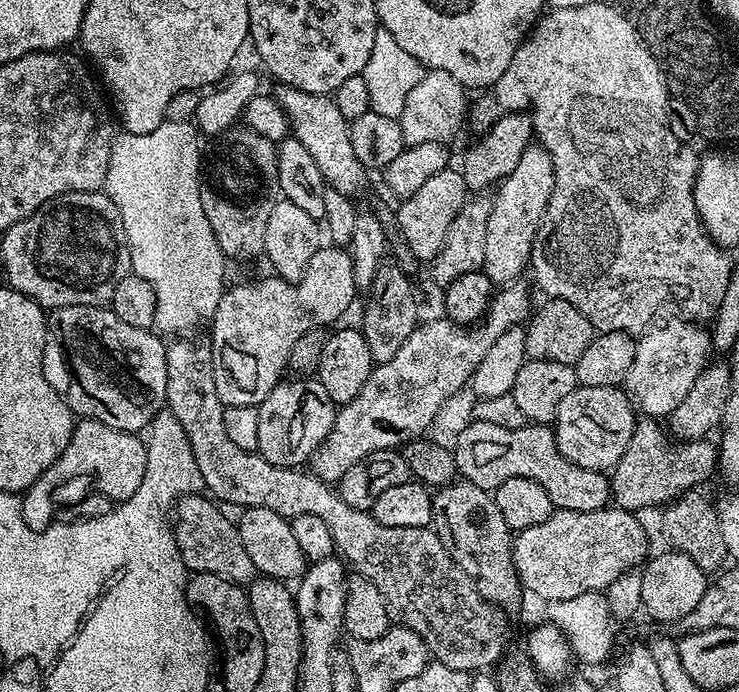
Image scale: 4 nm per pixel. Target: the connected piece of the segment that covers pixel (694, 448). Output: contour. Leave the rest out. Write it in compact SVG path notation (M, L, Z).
M644 418L639 421L630 438L630 446L626 446L626 454L616 463L615 468L610 472L610 483L612 486L611 503L618 508L625 508L627 512L643 513L643 508L656 508L667 506L672 501L678 499L686 492L690 492L701 487L703 480L708 480L717 471L717 445L715 443L707 444L707 439L686 440L673 443L673 448L664 441L666 432L663 427L660 428L655 419Z

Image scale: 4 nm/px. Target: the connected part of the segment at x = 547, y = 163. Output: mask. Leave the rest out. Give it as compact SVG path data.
M539 142L531 143L522 154L522 160L518 166L511 171L508 177L500 180L499 190L500 193L492 200L490 218L486 222L486 258L482 271L488 275L493 286L507 286L519 281L521 279L519 276L529 267L532 247L536 241L546 206L550 202L550 194L554 190L554 162L548 151Z

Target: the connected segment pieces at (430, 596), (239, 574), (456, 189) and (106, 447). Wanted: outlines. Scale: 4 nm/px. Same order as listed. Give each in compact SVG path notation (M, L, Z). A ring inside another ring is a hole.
M182 340L180 342L171 342L167 345L167 370L166 370L166 394L165 405L167 411L174 414L174 418L181 423L182 428L186 430L187 440L191 444L191 449L194 452L195 464L198 466L201 483L203 487L209 492L209 495L219 503L226 502L228 504L234 504L237 508L264 508L272 510L276 514L282 514L283 517L292 519L298 517L301 514L316 514L318 518L322 519L322 522L329 527L330 536L335 542L337 553L349 564L349 567L359 576L366 578L368 581L373 582L374 586L377 587L378 592L382 594L383 601L386 602L388 619L391 623L398 625L399 627L414 630L419 637L423 638L424 643L428 648L429 655L435 660L435 663L448 666L452 670L458 670L459 672L467 672L469 674L476 674L479 672L487 671L494 665L499 663L499 660L503 657L505 650L507 649L506 642L508 640L508 630L506 628L506 622L504 619L505 615L501 609L494 607L493 604L489 603L488 600L481 598L478 594L477 587L474 586L473 580L470 579L469 575L466 574L460 566L452 558L450 558L449 552L442 544L442 540L438 538L435 529L432 527L414 527L414 526L382 526L372 514L367 511L360 511L357 508L349 506L344 502L337 489L334 489L327 481L320 480L318 477L313 475L311 472L303 469L292 469L276 467L273 463L266 462L264 458L260 456L258 452L248 452L242 450L240 446L235 445L227 435L226 424L225 424L225 405L218 398L217 391L214 383L214 370L213 370L213 354L211 345L204 341L196 346L192 342Z
M185 494L181 496L174 508L176 545L184 560L184 567L192 574L213 572L241 586L251 584L258 573L254 562L250 562L250 558L246 554L246 546L242 546L239 527L233 521L231 524L207 495L200 495Z
M455 167L443 168L434 178L429 180L409 196L399 201L400 209L396 212L396 224L409 250L424 262L431 262L442 250L442 241L446 239L446 230L450 222L462 210L465 200L469 199L470 191L463 181L463 174Z
M77 419L70 434L70 442L66 442L66 450L62 450L62 454L58 454L54 463L28 487L27 492L23 493L20 505L25 526L32 532L41 532L43 528L53 523L54 517L64 505L77 504L83 496L93 491L97 487L96 480L100 480L98 491L106 494L113 502L129 500L134 490L142 486L142 478L146 474L147 457L148 445L137 433L114 430L114 426L105 426L102 422Z

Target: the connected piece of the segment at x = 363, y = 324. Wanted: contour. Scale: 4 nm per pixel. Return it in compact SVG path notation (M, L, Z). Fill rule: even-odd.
M385 262L380 265L374 282L366 290L368 301L364 304L364 317L358 321L360 333L366 338L373 365L385 364L398 354L398 349L406 343L406 338L414 334L418 326L416 320L416 288L412 280L396 264Z

